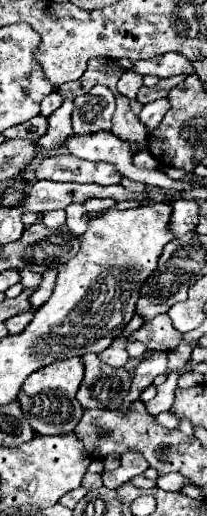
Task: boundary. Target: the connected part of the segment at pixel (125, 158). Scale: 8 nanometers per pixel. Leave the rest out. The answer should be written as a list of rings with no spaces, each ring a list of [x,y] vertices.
[[[100,131],[96,135],[72,135],[66,141],[66,147],[72,155],[80,159],[114,163],[122,177],[140,181],[150,187],[160,187],[166,191],[180,191],[180,189],[190,187],[190,181],[172,181],[164,173],[136,169],[130,163],[130,143],[114,137],[112,131]]]

